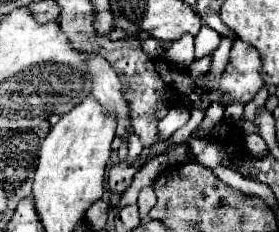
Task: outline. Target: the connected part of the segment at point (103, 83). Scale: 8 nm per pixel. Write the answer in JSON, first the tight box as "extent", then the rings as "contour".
{"extent":[85,54,133,144],"contour":[[[85,54],[87,56],[87,66],[93,76],[93,96],[99,100],[103,106],[105,114],[113,114],[117,120],[117,130],[115,134],[123,140],[123,144],[129,142],[129,134],[133,132],[131,128],[131,118],[129,118],[129,104],[121,94],[121,82],[113,68],[105,64],[103,58],[95,54]]]}

